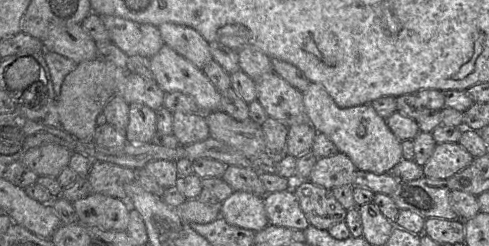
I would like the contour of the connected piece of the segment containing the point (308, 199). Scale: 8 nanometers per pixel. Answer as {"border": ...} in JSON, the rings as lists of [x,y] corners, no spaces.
{"border":[[[308,179],[295,181],[292,189],[310,225],[320,230],[328,230],[338,223],[345,222],[347,210],[335,198],[332,189],[315,185]]]}

